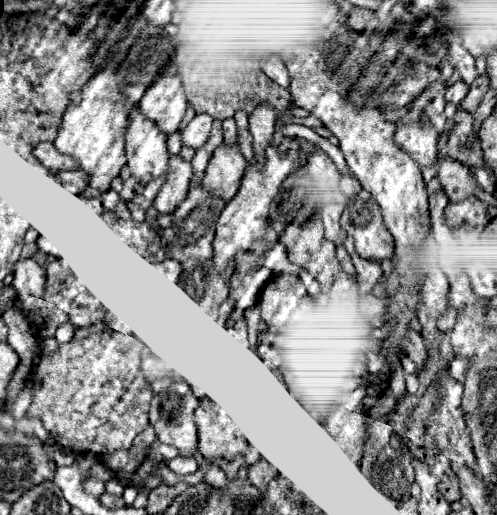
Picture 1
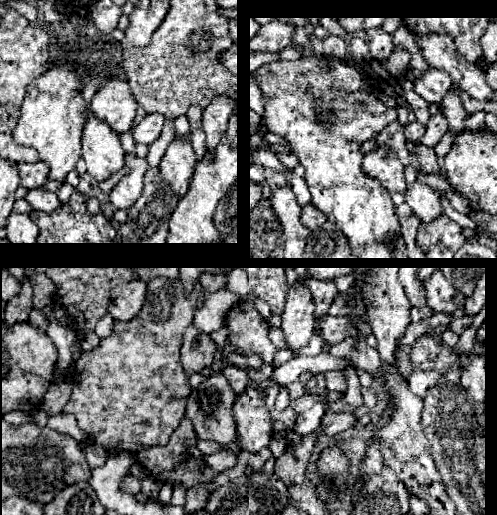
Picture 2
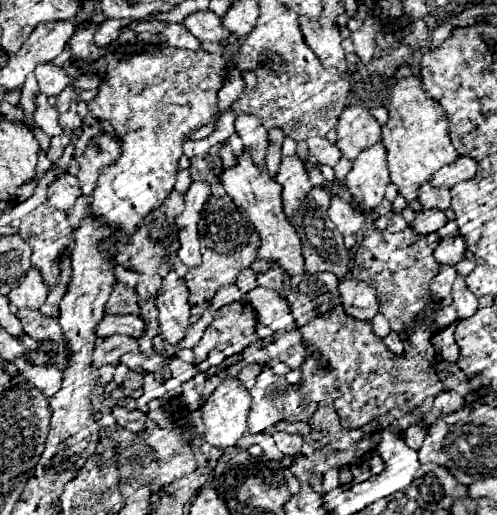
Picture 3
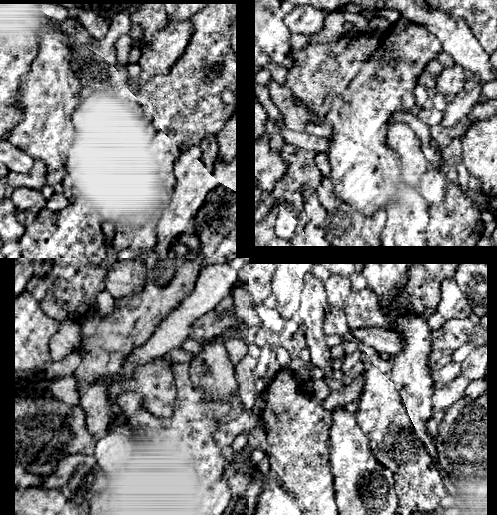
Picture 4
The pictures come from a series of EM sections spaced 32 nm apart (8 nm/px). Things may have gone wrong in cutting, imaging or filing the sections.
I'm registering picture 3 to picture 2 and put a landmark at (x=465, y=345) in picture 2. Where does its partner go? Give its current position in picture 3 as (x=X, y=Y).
(x=6, y=343)

